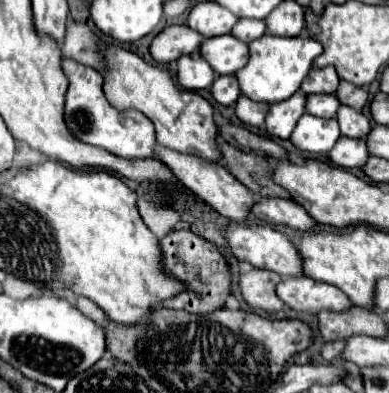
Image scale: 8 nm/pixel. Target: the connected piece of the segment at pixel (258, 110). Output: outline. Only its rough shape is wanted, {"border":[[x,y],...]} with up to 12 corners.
{"border":[[241,95],[235,113],[245,125],[259,127],[269,111],[267,103],[257,103]]}

